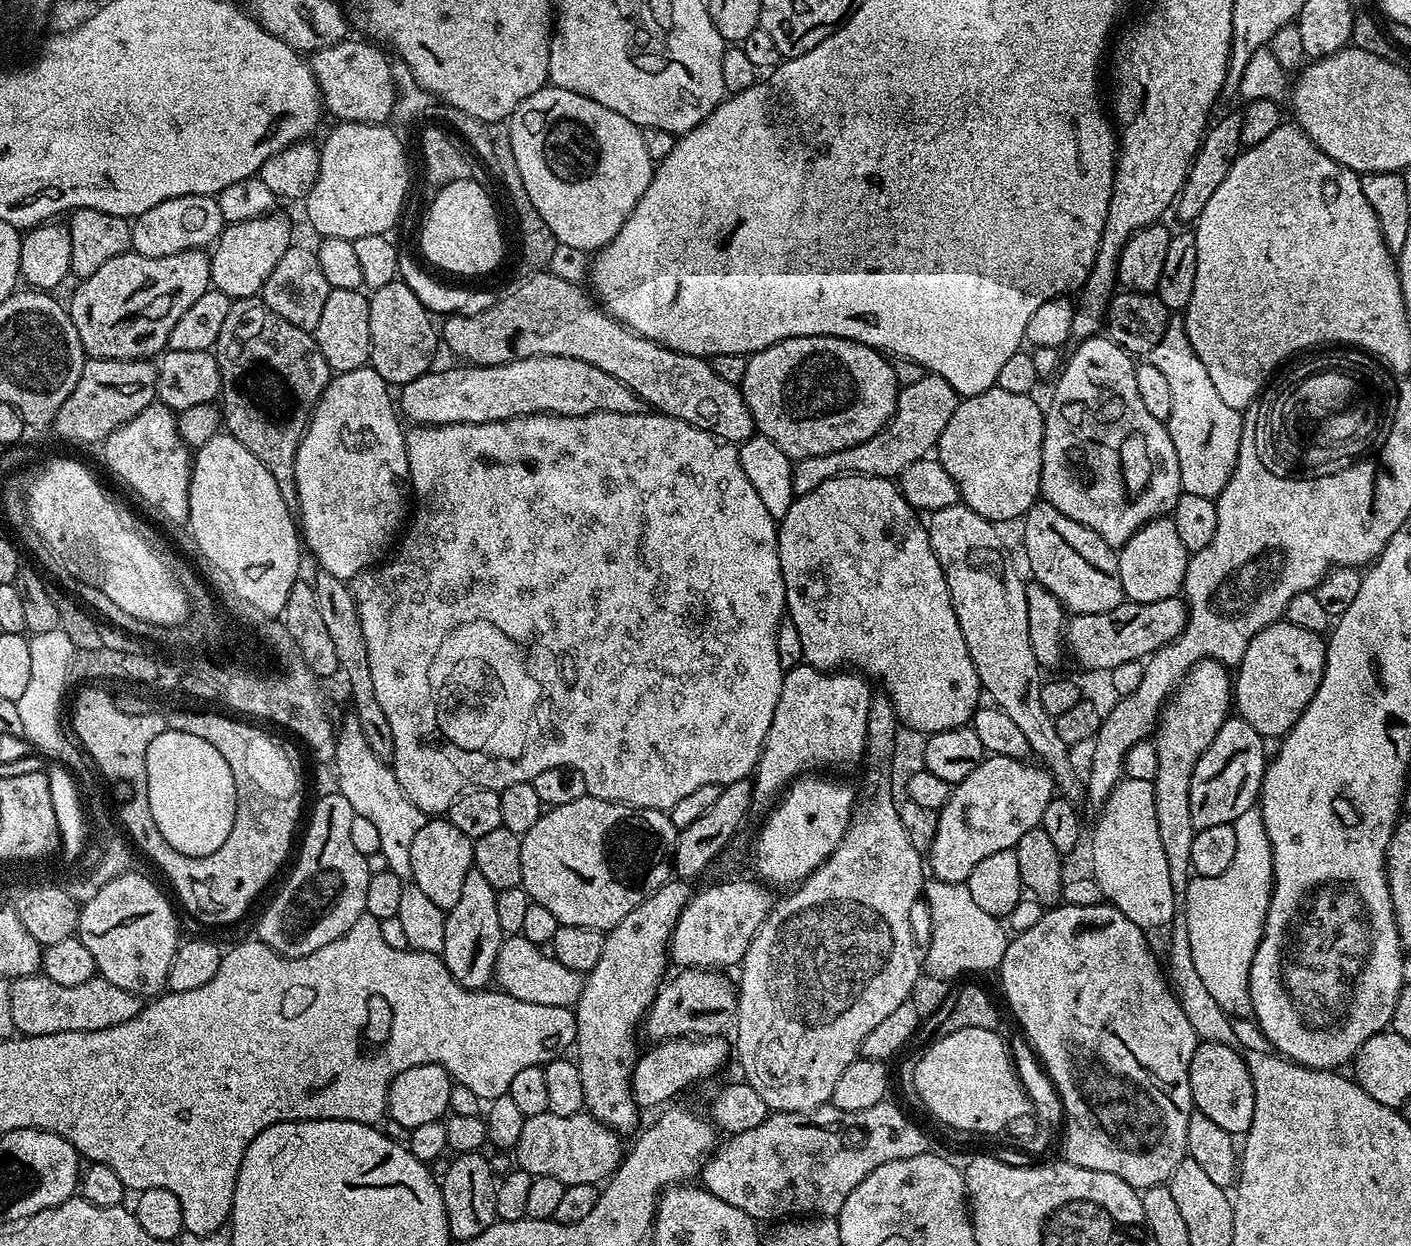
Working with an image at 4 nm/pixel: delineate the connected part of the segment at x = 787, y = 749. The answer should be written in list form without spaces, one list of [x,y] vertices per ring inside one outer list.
[[[803,662],[787,669],[782,694],[778,694],[778,706],[774,706],[774,718],[770,721],[770,730],[766,730],[760,761],[756,764],[752,780],[753,801],[757,805],[771,805],[793,780],[817,770],[840,768],[860,760],[865,755],[867,710],[873,693],[873,685],[855,670],[825,670]]]

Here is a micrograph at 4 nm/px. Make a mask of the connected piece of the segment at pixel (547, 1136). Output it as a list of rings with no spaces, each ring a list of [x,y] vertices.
[[[547,1111],[534,1114],[525,1119],[522,1134],[518,1134],[518,1142],[514,1149],[515,1167],[528,1172],[532,1177],[545,1176],[558,1178],[566,1186],[569,1184],[603,1185],[615,1173],[626,1151],[620,1145],[621,1133],[606,1127],[601,1120],[588,1113],[559,1116]]]

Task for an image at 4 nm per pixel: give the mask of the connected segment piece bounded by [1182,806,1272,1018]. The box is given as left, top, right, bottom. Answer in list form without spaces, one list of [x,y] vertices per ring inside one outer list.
[[[1256,806],[1236,820],[1234,835],[1238,838],[1234,862],[1230,862],[1229,868],[1218,874],[1218,878],[1193,875],[1188,881],[1182,911],[1186,914],[1186,930],[1190,934],[1190,954],[1194,954],[1194,966],[1202,983],[1224,1012],[1238,1018],[1247,1017],[1252,1011],[1248,985],[1250,966],[1264,933],[1272,898],[1272,847]]]

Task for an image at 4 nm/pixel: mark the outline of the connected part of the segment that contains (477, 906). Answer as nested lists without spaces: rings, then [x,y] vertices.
[[[473,868],[466,874],[457,905],[445,915],[446,935],[442,959],[451,976],[464,988],[485,989],[495,975],[498,950],[504,937],[499,925],[497,891]]]

